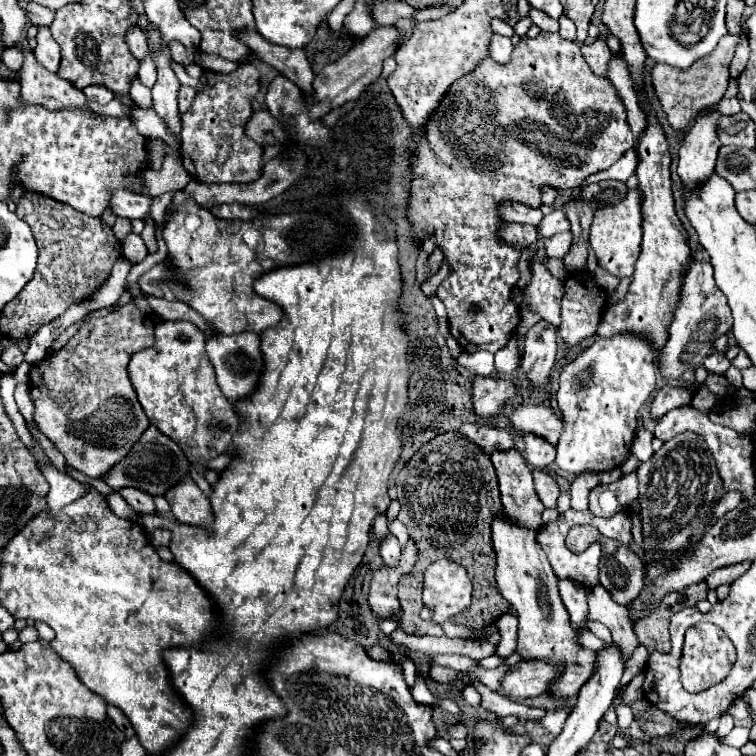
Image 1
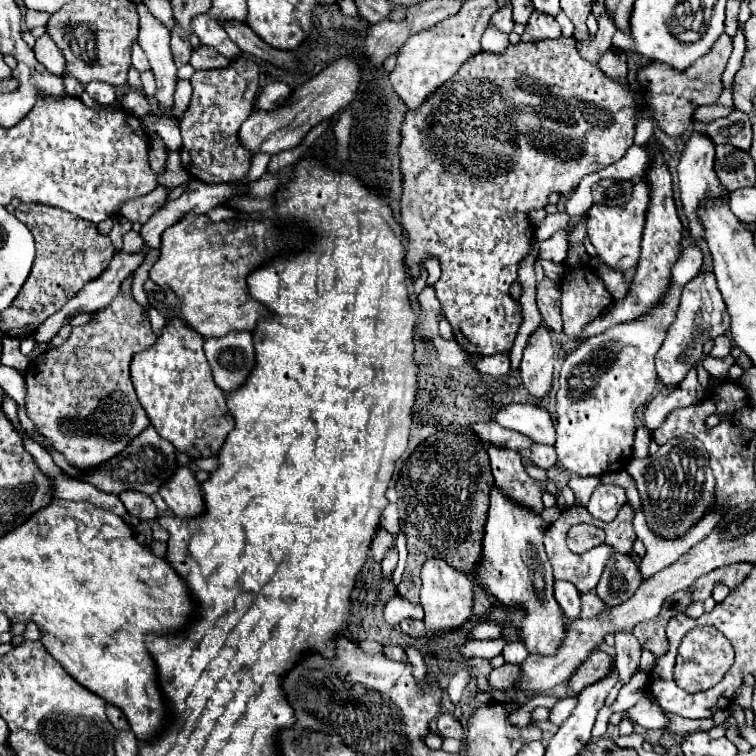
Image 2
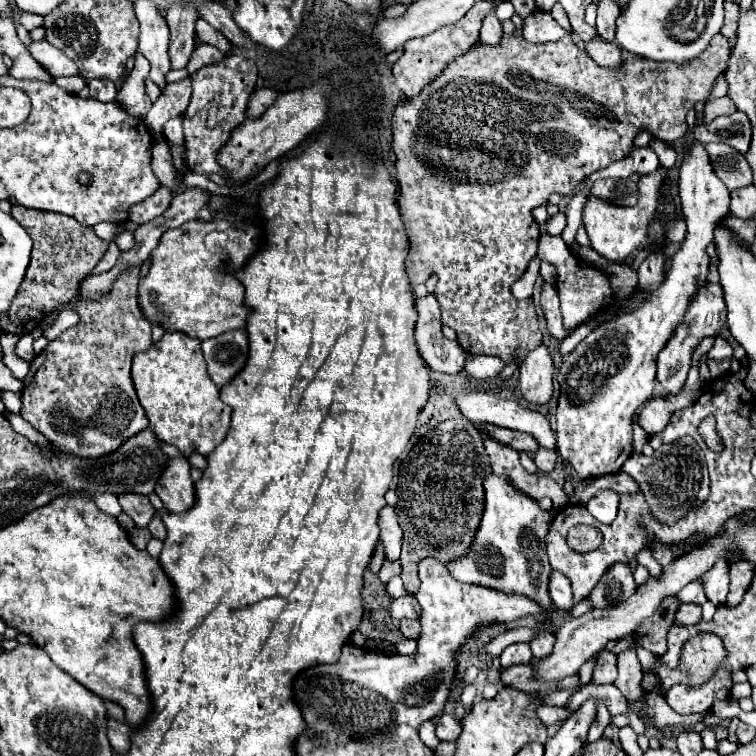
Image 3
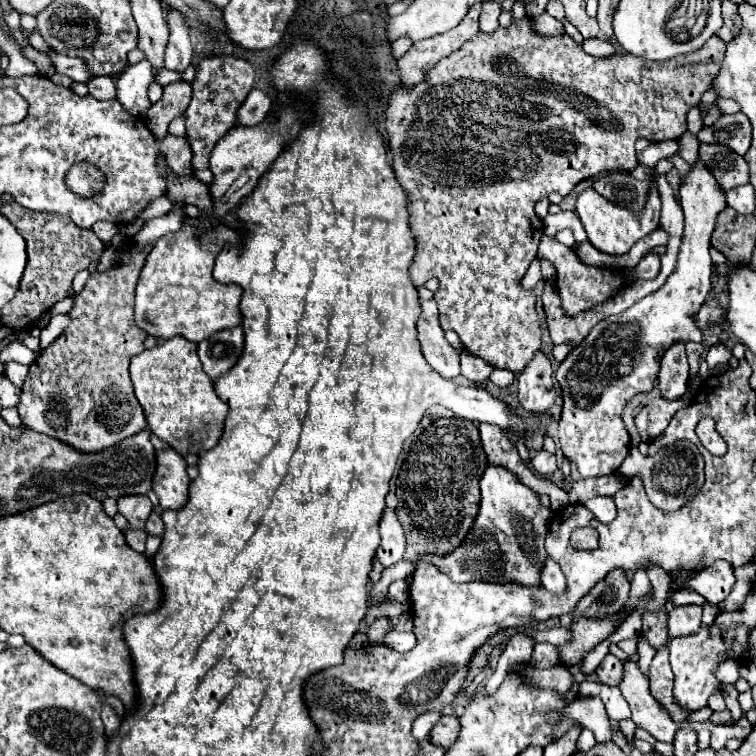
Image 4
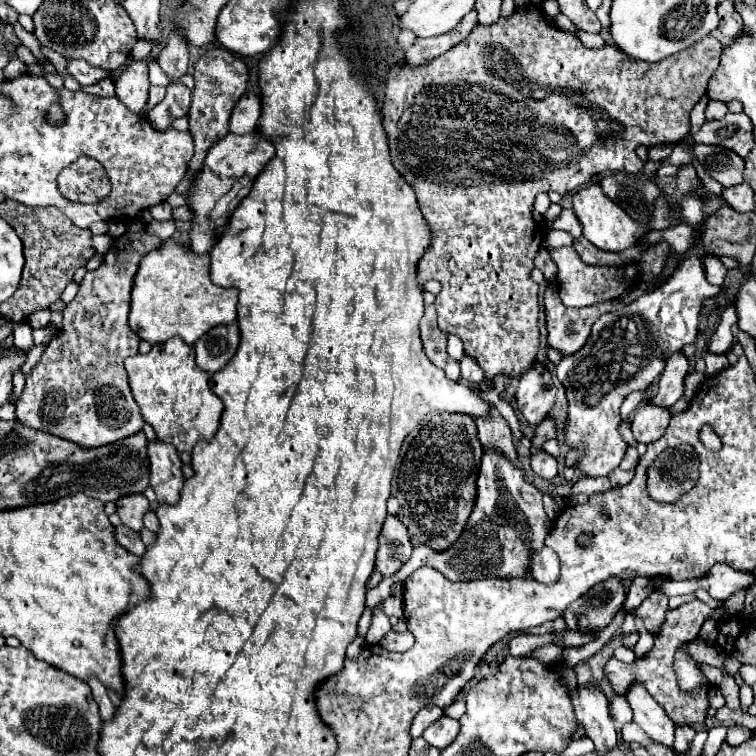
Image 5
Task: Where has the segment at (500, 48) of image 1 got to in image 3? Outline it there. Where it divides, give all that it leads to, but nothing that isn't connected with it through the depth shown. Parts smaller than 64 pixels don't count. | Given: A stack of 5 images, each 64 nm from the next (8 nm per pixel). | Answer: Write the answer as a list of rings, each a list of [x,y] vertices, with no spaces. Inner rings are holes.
[[[492,12],[484,18],[482,30],[480,30],[480,42],[482,44],[500,44],[500,40],[502,40],[502,24],[496,20],[496,16]]]

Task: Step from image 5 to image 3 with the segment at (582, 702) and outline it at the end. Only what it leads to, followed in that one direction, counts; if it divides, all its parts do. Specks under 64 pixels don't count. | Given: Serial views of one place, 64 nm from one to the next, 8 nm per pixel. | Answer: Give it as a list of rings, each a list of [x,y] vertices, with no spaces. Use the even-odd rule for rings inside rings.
[[[538,706],[538,710],[536,710],[536,716],[538,716],[546,726],[564,722],[570,714],[572,714],[572,712],[568,712],[568,710],[564,710],[564,708],[552,708],[552,706]]]

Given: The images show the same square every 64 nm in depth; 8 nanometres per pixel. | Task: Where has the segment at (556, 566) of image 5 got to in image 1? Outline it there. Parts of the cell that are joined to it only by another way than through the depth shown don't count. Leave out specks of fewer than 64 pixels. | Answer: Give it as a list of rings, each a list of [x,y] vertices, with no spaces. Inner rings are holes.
[[[560,582],[558,588],[560,588],[562,602],[570,614],[570,622],[574,626],[582,626],[582,622],[586,622],[586,614],[588,614],[586,588],[576,582]]]

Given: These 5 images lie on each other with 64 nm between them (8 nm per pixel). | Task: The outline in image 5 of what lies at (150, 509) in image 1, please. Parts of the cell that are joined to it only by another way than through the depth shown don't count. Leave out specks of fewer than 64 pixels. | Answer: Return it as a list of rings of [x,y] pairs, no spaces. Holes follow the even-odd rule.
[[[144,494],[124,496],[124,498],[120,498],[116,502],[116,506],[118,506],[116,512],[118,512],[118,516],[120,516],[120,520],[122,520],[124,526],[128,526],[128,528],[132,528],[136,532],[144,528],[142,518],[144,518],[144,512],[150,510],[150,502],[146,500]]]

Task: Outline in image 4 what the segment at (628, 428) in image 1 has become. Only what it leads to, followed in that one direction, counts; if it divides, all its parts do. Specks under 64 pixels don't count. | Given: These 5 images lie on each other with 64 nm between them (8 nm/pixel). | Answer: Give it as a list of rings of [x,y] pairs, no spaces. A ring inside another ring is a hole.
[[[696,160],[696,164],[690,166],[690,170],[682,176],[680,182],[680,206],[684,210],[686,228],[676,260],[674,272],[668,276],[664,286],[660,286],[656,292],[644,296],[640,302],[636,302],[632,308],[624,310],[622,314],[608,316],[600,320],[588,336],[566,356],[566,360],[560,364],[556,372],[556,380],[562,386],[562,414],[558,422],[558,438],[562,454],[576,466],[582,478],[594,478],[594,476],[606,476],[614,474],[622,460],[630,452],[630,434],[626,430],[626,424],[622,420],[622,412],[628,404],[628,400],[636,394],[650,394],[656,384],[656,374],[660,366],[660,356],[666,348],[672,346],[672,342],[700,342],[702,332],[696,328],[692,316],[698,312],[702,302],[708,298],[712,290],[712,260],[708,254],[710,238],[716,228],[716,218],[722,210],[726,210],[726,190],[716,184],[716,178],[708,168],[704,166],[704,160]]]

